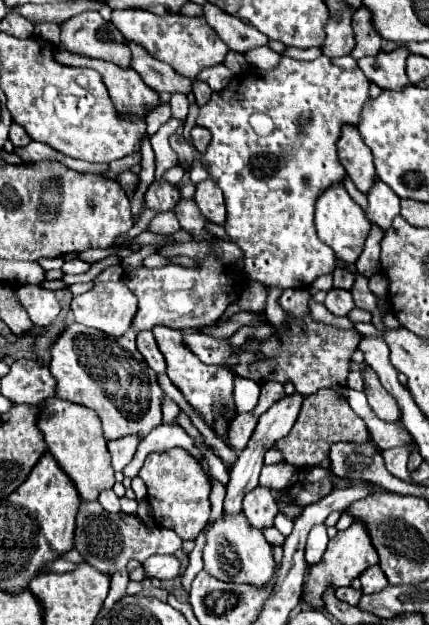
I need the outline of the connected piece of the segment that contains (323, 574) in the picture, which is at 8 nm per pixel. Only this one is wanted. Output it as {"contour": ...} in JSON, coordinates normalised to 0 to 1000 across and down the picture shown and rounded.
{"contour":[[[825,835],[811,848],[788,851],[769,867],[755,883],[755,893],[723,906],[718,928],[709,931],[709,947],[704,947],[704,963],[713,963],[727,973],[751,973],[755,970],[755,947],[765,941],[797,941],[797,938],[821,938],[821,928],[830,928],[853,909],[881,902],[881,886],[872,883],[872,874],[862,870],[862,861],[839,835]]]}

